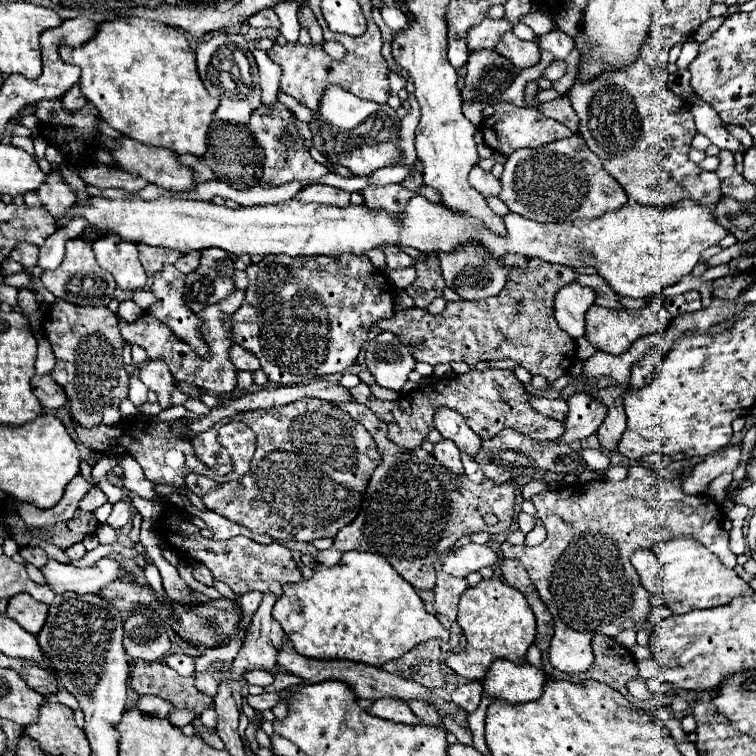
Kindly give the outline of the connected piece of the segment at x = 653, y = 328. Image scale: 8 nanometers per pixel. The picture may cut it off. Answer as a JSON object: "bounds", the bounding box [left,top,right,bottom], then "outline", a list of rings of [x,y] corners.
{"bounds":[585,296,669,356],"outline":[[[655,296],[649,300],[649,304],[643,310],[637,312],[627,312],[627,310],[609,310],[603,306],[591,306],[585,314],[585,338],[589,344],[593,344],[599,352],[607,352],[613,356],[623,354],[637,338],[649,336],[649,334],[659,334],[669,326],[669,314],[663,306],[663,296]]]}

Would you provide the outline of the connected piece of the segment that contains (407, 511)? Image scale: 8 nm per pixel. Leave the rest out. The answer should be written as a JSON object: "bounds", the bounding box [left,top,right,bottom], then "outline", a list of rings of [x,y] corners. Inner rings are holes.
{"bounds":[313,402,515,590],"outline":[[[335,402],[335,406],[343,408],[355,422],[367,428],[367,432],[377,442],[383,460],[369,480],[359,516],[337,532],[329,550],[313,554],[317,564],[335,566],[349,550],[373,552],[385,556],[397,574],[411,582],[415,590],[429,590],[435,586],[435,560],[451,550],[451,546],[461,536],[471,536],[479,530],[499,534],[509,528],[515,502],[513,482],[505,482],[501,486],[493,484],[491,480],[473,484],[467,476],[455,476],[447,472],[447,468],[439,466],[435,456],[423,448],[403,450],[387,440],[387,426],[379,422],[379,418],[363,404]],[[485,514],[497,516],[497,524],[487,524],[483,520]]]}

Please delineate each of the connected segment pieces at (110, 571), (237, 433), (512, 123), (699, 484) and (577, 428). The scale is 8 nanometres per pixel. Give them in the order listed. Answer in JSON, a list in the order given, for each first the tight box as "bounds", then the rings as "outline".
[{"bounds":[41,558,127,594],"outline":[[[101,558],[91,568],[77,568],[73,564],[59,564],[55,560],[49,560],[41,568],[45,582],[49,588],[53,588],[55,594],[63,592],[75,592],[75,594],[95,594],[103,586],[107,586],[113,580],[121,580],[127,576],[127,572],[119,566],[119,562],[111,558]]]},{"bounds":[215,420,255,484],"outline":[[[231,420],[225,426],[221,426],[219,442],[233,456],[235,470],[229,476],[215,478],[215,482],[225,484],[231,480],[241,480],[241,476],[245,476],[249,472],[249,462],[255,452],[255,432],[247,424]]]},{"bounds":[481,102,571,156],"outline":[[[507,102],[495,104],[495,114],[485,118],[481,124],[481,134],[483,134],[485,144],[491,150],[501,152],[505,156],[509,156],[511,152],[515,152],[519,148],[539,148],[539,146],[549,144],[553,140],[571,136],[567,126],[563,126],[551,118],[545,118],[543,114],[537,112],[537,108],[519,108],[519,106],[507,104]]]},{"bounds":[681,446,741,496],"outline":[[[727,446],[727,448],[719,450],[717,454],[707,456],[691,470],[691,474],[687,478],[681,480],[683,492],[689,496],[705,494],[705,488],[711,484],[713,478],[717,478],[725,472],[733,472],[737,468],[739,458],[741,458],[741,446]]]},{"bounds":[557,394,605,444],"outline":[[[575,394],[567,400],[569,414],[563,422],[565,434],[557,440],[569,444],[573,440],[583,440],[597,432],[599,424],[605,420],[605,408],[591,394]]]}]

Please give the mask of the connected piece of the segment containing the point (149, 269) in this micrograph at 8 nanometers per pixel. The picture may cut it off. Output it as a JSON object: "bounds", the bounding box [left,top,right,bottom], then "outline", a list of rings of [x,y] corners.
{"bounds":[137,244,181,276],"outline":[[[137,244],[137,250],[139,250],[139,260],[141,260],[141,264],[143,264],[143,268],[149,276],[159,272],[163,268],[163,264],[167,264],[167,262],[173,264],[181,256],[175,250],[151,248],[151,246],[145,246],[145,244]]]}

